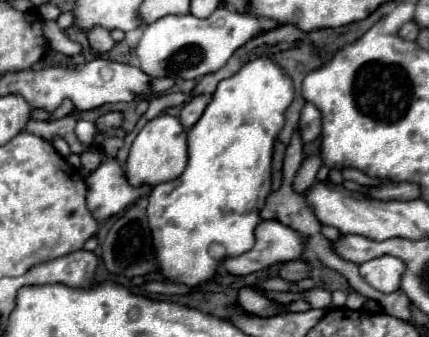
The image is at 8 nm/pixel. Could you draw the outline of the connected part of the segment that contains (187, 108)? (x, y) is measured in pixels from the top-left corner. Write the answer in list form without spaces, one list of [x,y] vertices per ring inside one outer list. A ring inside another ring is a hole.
[[[197,95],[197,97],[193,97],[189,103],[183,105],[181,115],[179,115],[179,121],[181,121],[181,125],[185,127],[185,131],[189,131],[189,129],[201,119],[207,103],[209,103],[209,95]]]

